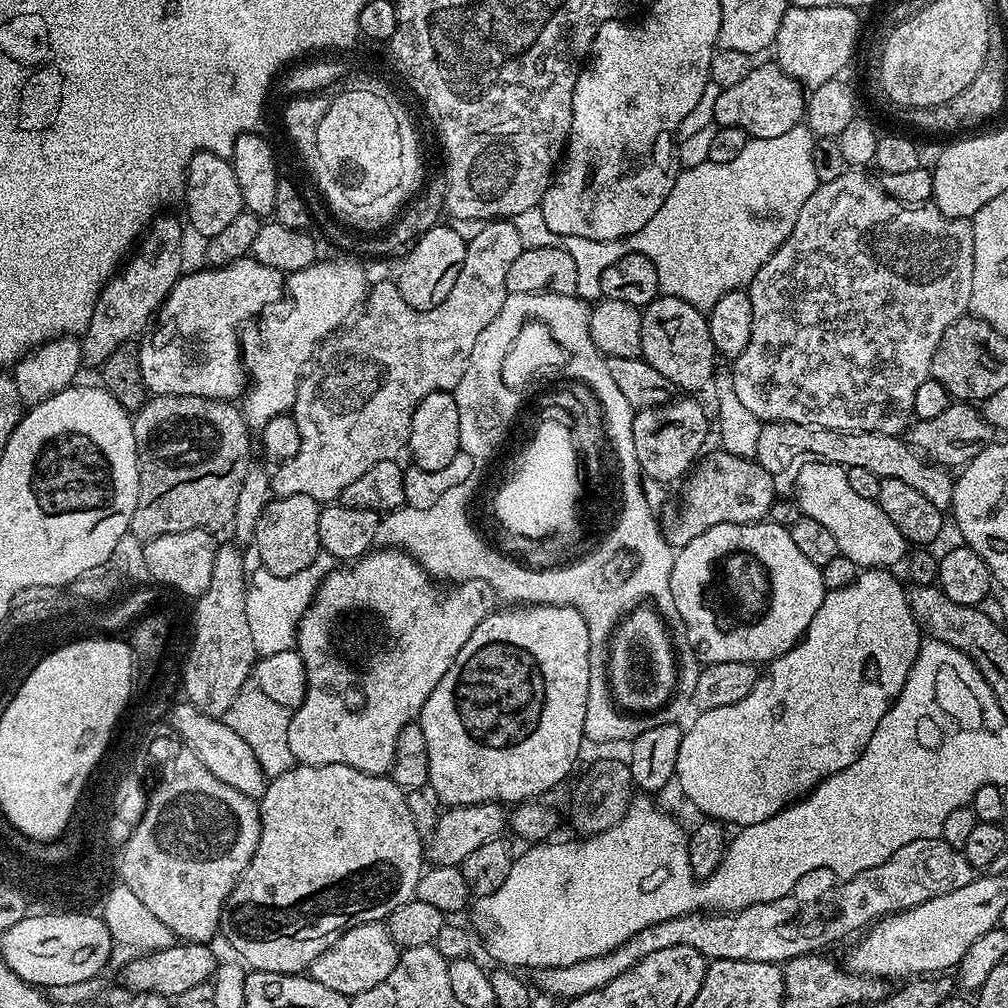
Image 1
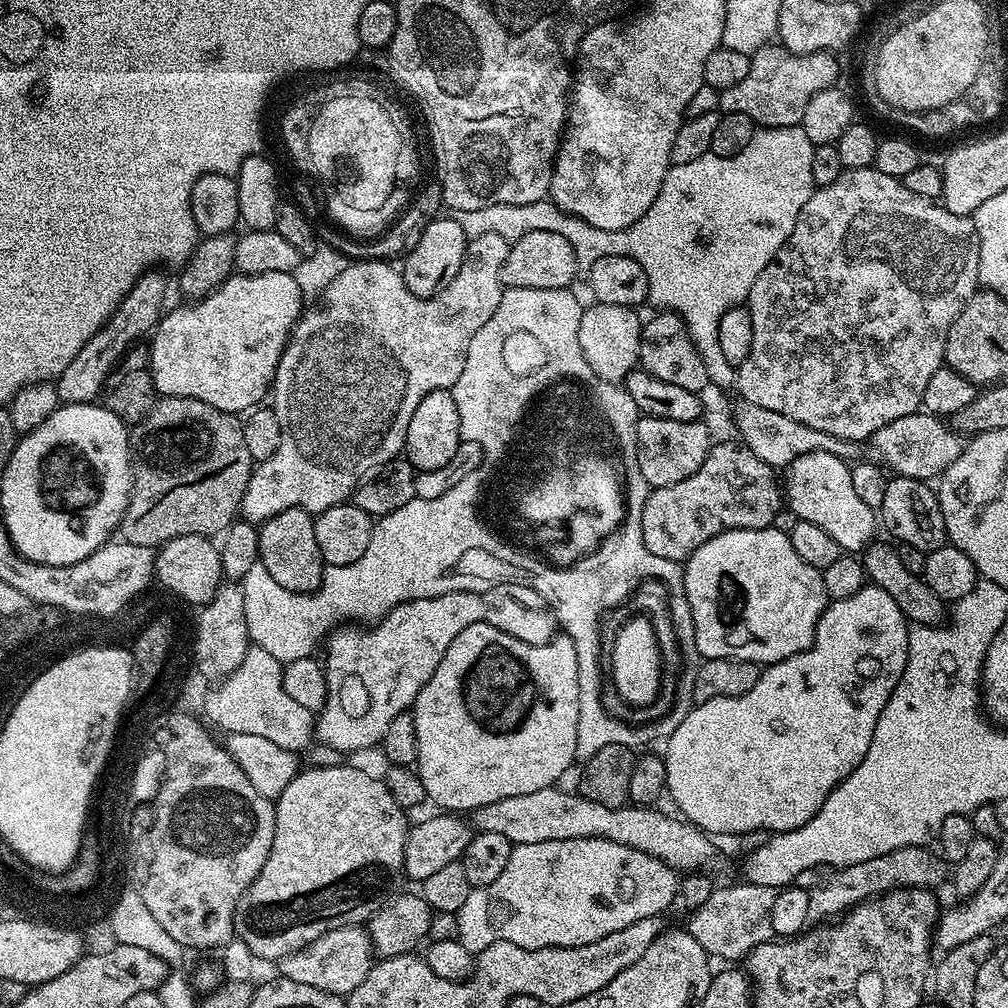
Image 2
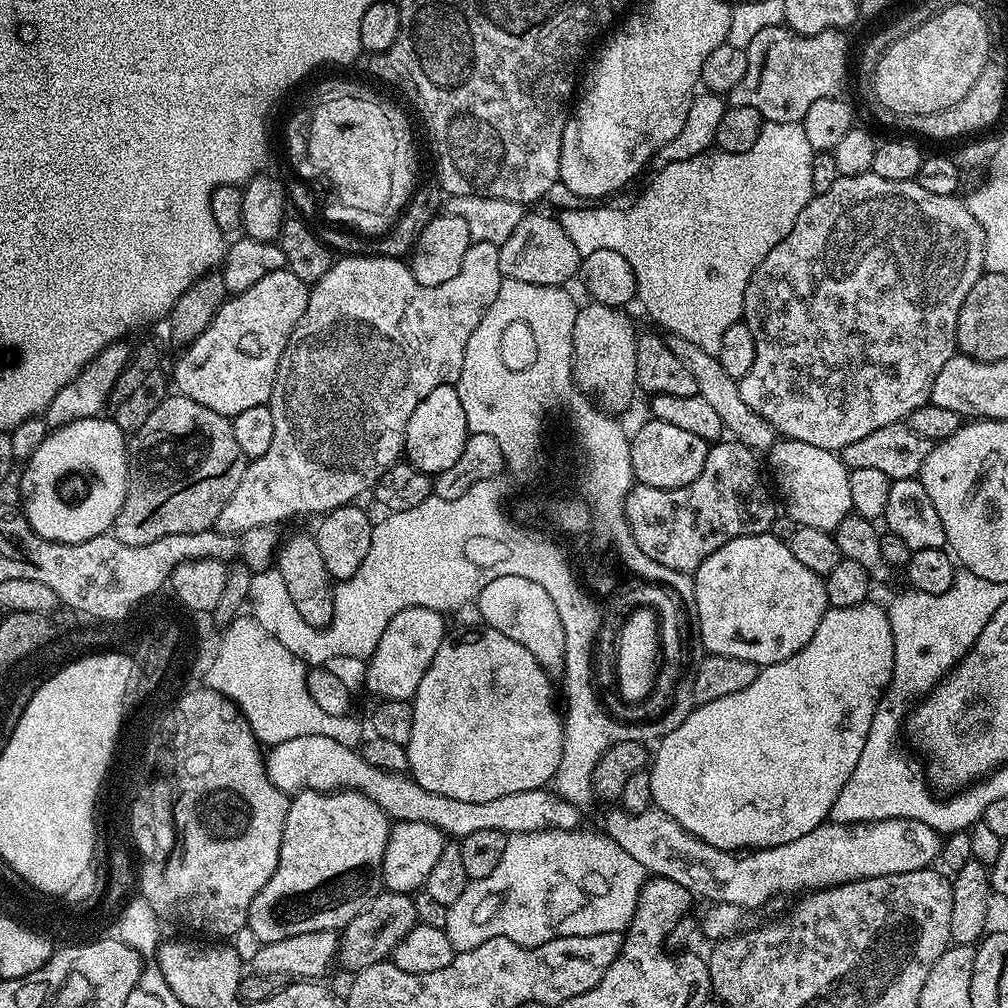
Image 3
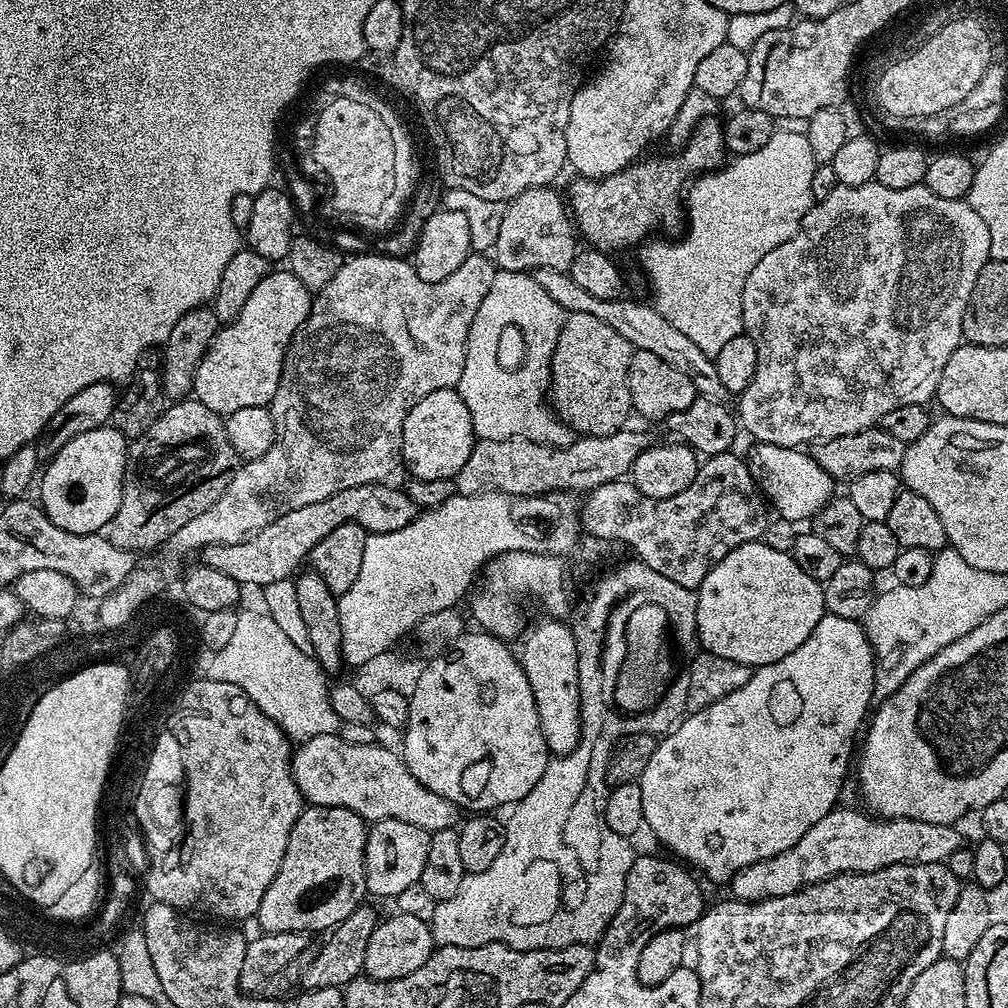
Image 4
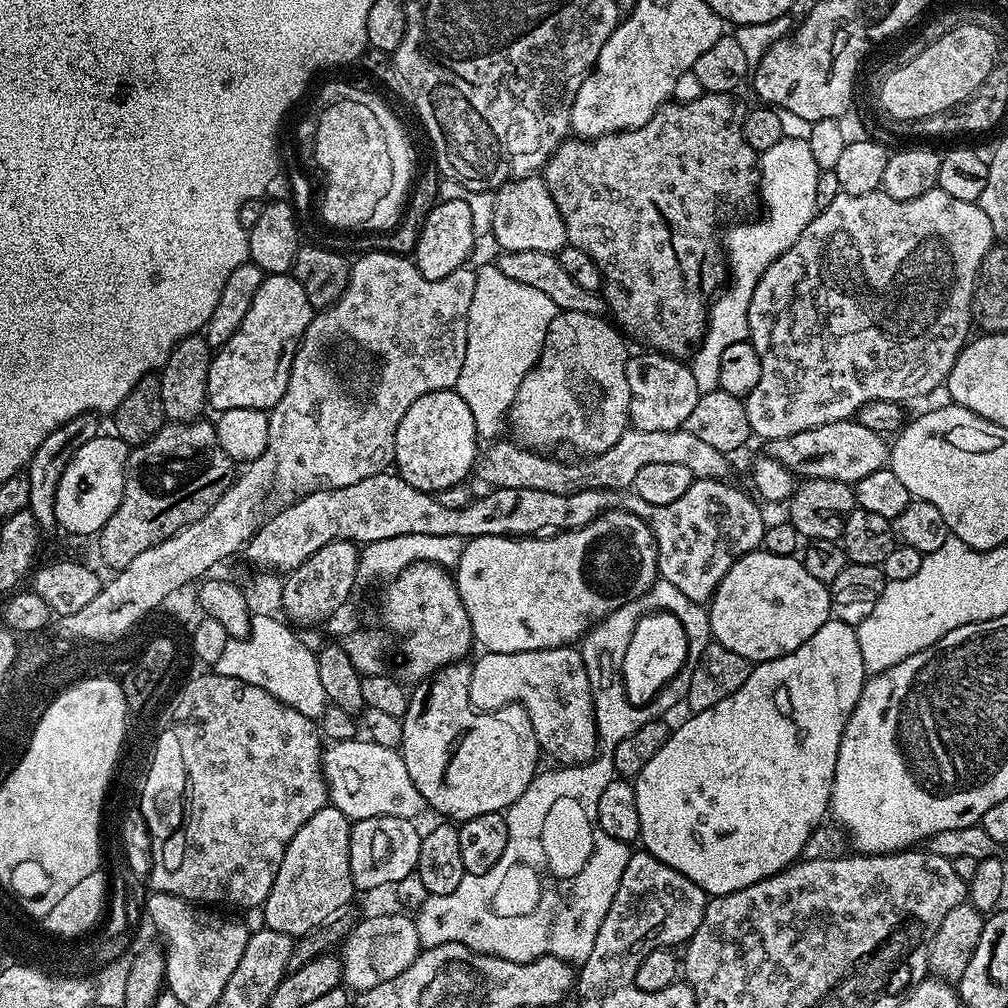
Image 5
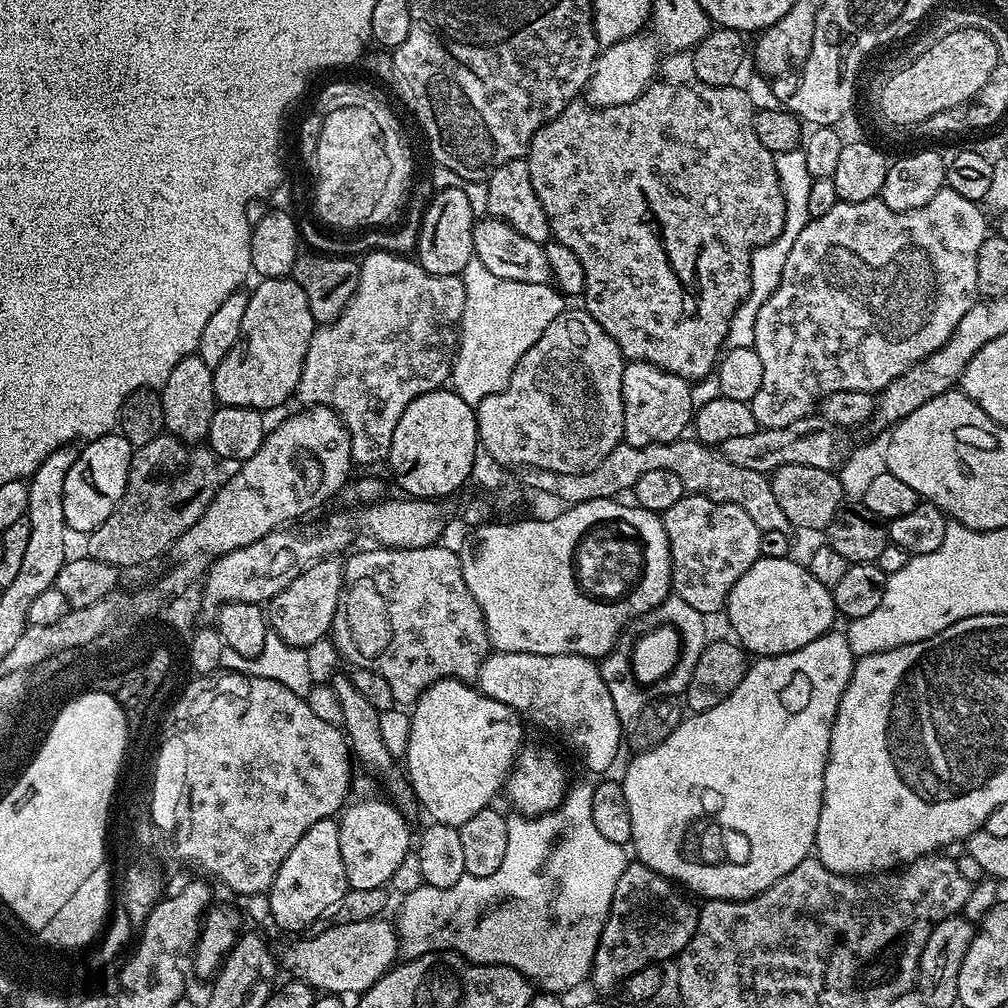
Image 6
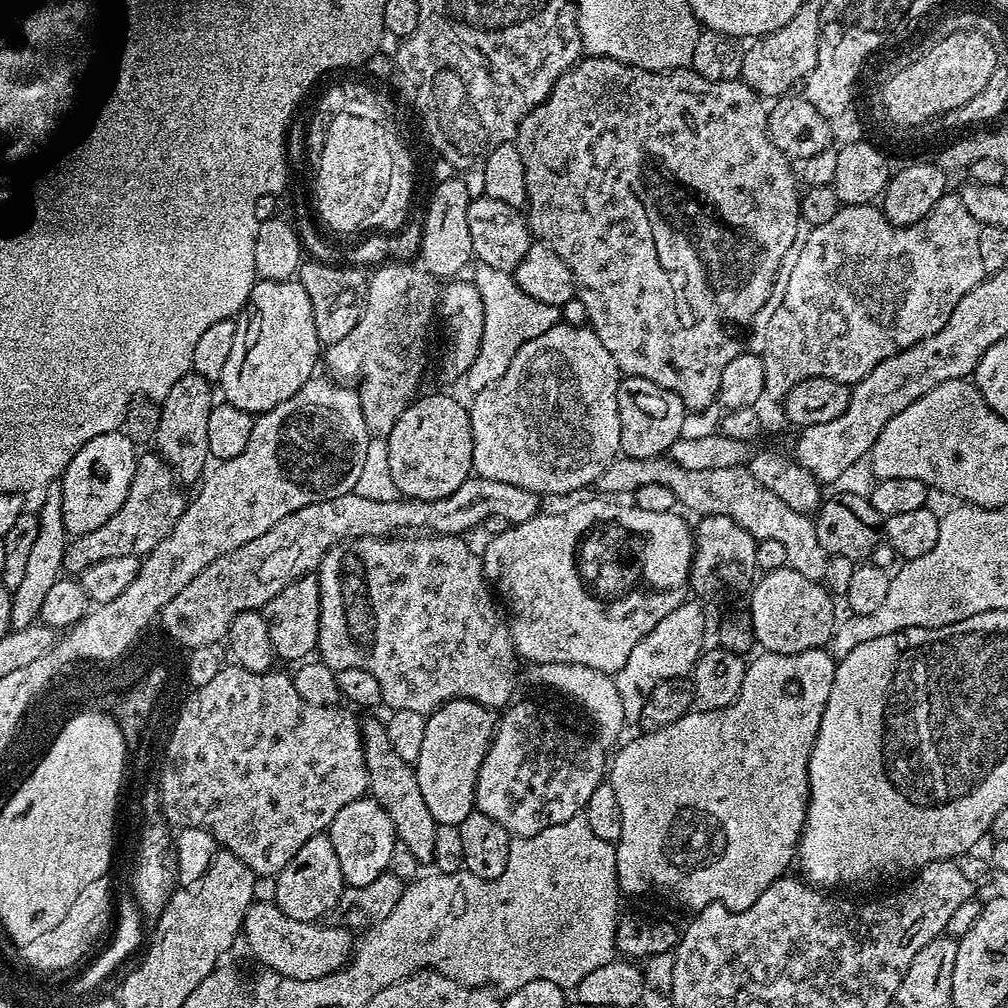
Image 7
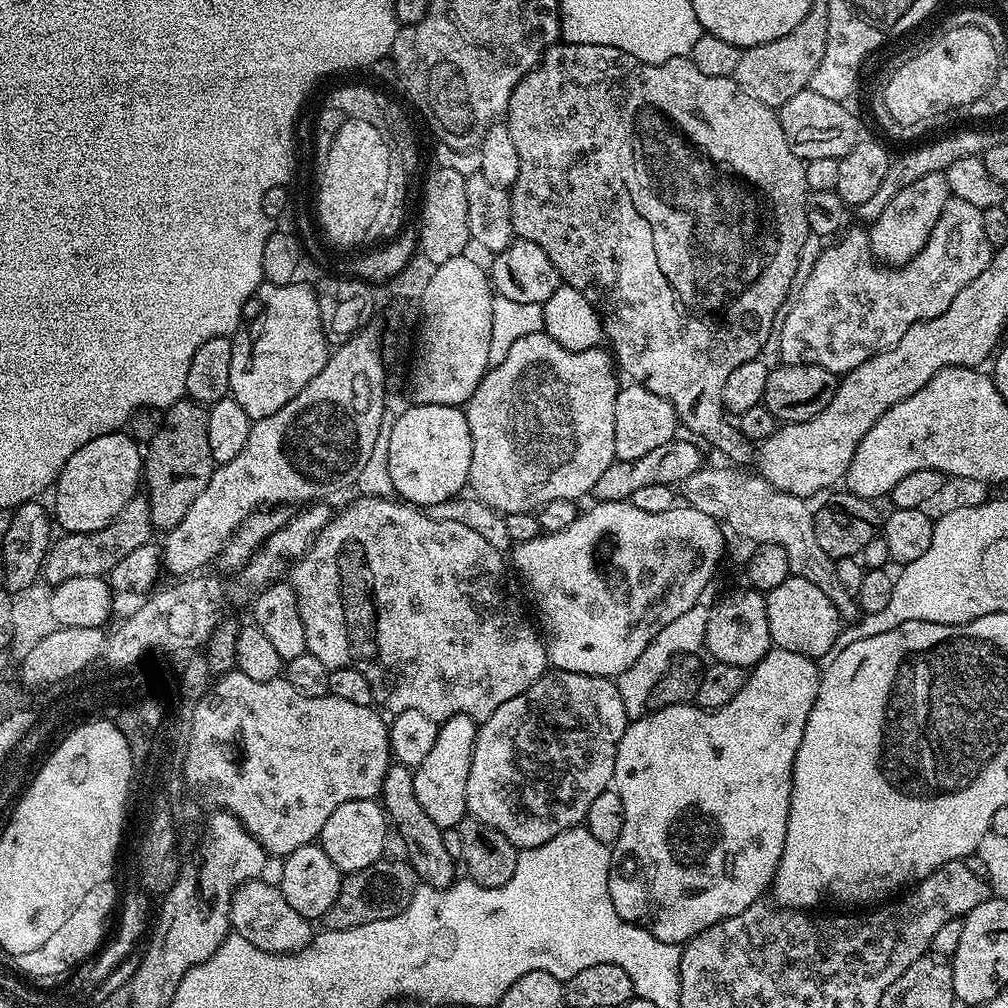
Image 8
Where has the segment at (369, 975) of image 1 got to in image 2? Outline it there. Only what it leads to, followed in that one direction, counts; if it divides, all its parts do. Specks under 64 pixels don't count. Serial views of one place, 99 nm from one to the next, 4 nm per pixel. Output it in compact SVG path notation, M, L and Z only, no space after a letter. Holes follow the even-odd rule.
M347 924L334 930L326 930L322 938L314 938L302 950L286 954L278 962L279 975L290 982L302 982L302 986L314 986L341 998L347 998L366 978L374 963L372 940L361 925Z

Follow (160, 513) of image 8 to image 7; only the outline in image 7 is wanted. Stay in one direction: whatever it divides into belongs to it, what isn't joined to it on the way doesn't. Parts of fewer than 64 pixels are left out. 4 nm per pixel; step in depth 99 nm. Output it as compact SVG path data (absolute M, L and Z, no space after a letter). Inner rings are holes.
M190 371L178 378L178 382L174 382L170 389L170 394L166 394L166 398L159 401L161 417L158 421L154 448L168 463L177 481L184 486L192 483L195 485L205 475L210 464L210 441L206 439L206 422L210 422L210 414L214 407L212 388L209 380L202 378L197 372Z

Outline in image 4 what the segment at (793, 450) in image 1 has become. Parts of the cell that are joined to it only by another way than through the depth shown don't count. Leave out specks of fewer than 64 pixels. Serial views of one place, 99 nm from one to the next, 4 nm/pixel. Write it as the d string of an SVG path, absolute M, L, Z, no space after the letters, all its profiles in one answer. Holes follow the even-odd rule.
M538 270L534 275L538 286L542 286L542 290L546 290L550 298L554 298L554 302L558 302L558 306L564 308L565 313L594 314L594 318L606 322L606 326L611 326L617 334L622 334L622 338L630 342L633 350L658 354L662 362L674 366L674 370L682 370L682 374L686 374L686 378L694 382L697 393L701 397L721 402L729 399L730 393L726 390L726 386L722 386L718 378L715 359L702 354L697 344L689 336L682 334L682 330L675 328L671 322L666 322L666 318L662 318L662 314L658 314L658 310L651 303L643 304L640 300L627 300L627 298L619 300L597 298L594 294L588 293L584 287L578 286L578 282L574 282L574 278L567 272Z

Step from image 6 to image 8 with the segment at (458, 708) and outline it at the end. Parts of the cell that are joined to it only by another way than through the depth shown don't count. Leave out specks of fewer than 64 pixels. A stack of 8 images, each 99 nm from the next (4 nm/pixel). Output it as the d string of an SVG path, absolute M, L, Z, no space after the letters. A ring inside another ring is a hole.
M455 716L443 721L430 754L426 754L426 759L413 771L414 795L418 797L422 810L426 810L426 814L430 814L431 820L440 828L457 827L468 811L466 778L470 778L470 758L477 727L477 721L468 716Z

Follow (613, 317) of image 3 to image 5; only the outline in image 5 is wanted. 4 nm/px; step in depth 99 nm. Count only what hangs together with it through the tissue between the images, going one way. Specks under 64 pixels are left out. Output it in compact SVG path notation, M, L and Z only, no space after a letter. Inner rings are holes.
M557 311L554 322L550 322L550 330L546 334L546 342L542 346L542 354L538 358L538 362L530 370L530 374L526 374L526 378L522 378L522 386L518 386L518 394L514 398L512 409L508 411L506 417L507 423L510 425L510 432L512 428L513 434L511 433L511 435L519 443L523 444L525 448L552 450L555 444L569 444L570 447L577 448L580 451L577 453L583 454L585 457L597 456L606 450L610 450L610 446L614 446L614 442L618 442L618 438L622 438L622 434L629 431L630 386L626 382L626 362L630 352L629 349L624 349L625 337L611 323L608 325L604 319L603 315L595 316L594 314Z

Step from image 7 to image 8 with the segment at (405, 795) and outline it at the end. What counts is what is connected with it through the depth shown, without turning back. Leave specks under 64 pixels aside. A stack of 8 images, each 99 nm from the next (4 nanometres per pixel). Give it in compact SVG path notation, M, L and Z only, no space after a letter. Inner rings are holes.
M391 763L386 770L386 778L382 784L379 799L389 819L394 822L394 830L402 834L406 841L407 862L415 870L416 879L421 885L430 888L445 888L455 884L458 879L458 860L450 856L443 841L444 829L440 828L422 810L418 803L418 797L414 795L413 769L407 768L405 764Z

